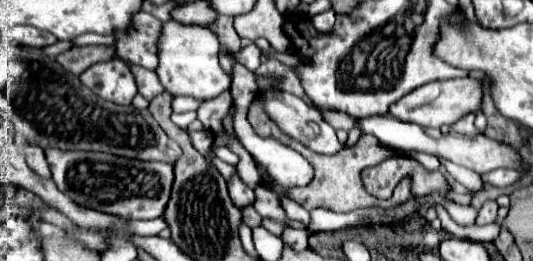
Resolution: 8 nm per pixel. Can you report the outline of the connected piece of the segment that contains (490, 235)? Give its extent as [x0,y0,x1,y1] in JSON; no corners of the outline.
[439,210,499,242]

